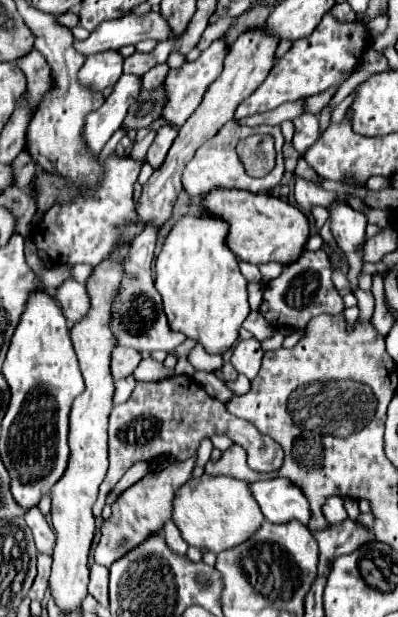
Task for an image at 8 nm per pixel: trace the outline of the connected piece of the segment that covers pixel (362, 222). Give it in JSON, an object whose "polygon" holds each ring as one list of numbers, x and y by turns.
{"polygon":[[334,201,328,209,330,209,332,233,334,233,336,245,346,255,346,261,350,265,348,279,352,281,352,291,356,291,358,273,362,271,360,249,366,243,366,225,368,225,368,219,366,219,364,213,354,211,350,205,344,205,340,201]]}

